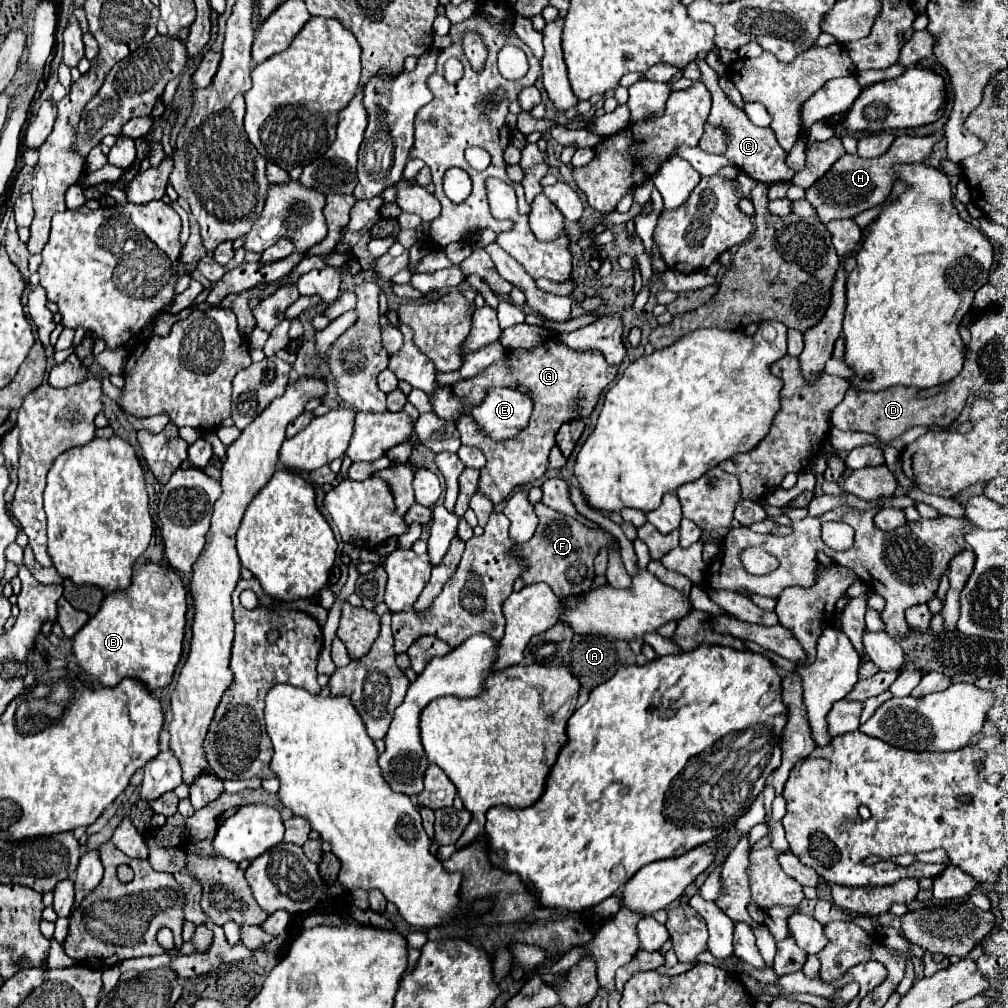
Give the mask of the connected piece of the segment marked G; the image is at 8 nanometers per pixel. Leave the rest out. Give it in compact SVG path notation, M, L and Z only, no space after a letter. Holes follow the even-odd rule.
M546 338L540 346L530 350L506 350L504 360L498 360L478 372L472 378L460 380L452 386L454 394L466 402L460 418L456 420L456 428L462 436L462 444L472 444L482 450L486 456L486 466L480 470L480 484L478 490L486 494L493 504L500 504L516 486L526 484L530 480L538 480L544 476L548 468L548 454L554 448L554 436L558 428L570 420L586 420L598 398L600 392L616 378L618 366L610 366L600 350L586 350L576 352L568 348L558 338ZM490 388L528 388L534 408L528 426L516 436L508 440L490 440L484 430L474 422L470 410L480 404Z

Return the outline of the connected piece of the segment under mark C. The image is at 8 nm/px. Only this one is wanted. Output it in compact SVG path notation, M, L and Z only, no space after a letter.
M696 58L696 64L700 68L700 80L702 84L708 88L708 92L712 94L712 110L708 116L708 124L722 128L726 138L728 138L728 148L722 156L726 156L730 162L734 162L742 172L746 172L750 178L764 182L764 184L774 184L774 182L790 182L794 176L794 170L786 166L786 152L784 148L776 142L774 132L770 128L760 128L754 126L748 116L744 114L744 110L740 110L738 106L734 106L728 96L722 92L722 88L718 86L718 74L716 70L712 70L704 58Z

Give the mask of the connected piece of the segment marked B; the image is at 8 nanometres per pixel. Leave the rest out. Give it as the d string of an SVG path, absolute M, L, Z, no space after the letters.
M142 564L134 576L132 586L126 592L108 594L100 606L100 610L82 626L82 630L74 636L74 656L82 670L96 678L102 686L116 686L124 678L138 678L144 682L148 690L164 688L172 682L174 668L182 656L184 642L184 626L188 612L188 592L178 576L178 572L162 568L158 564Z

